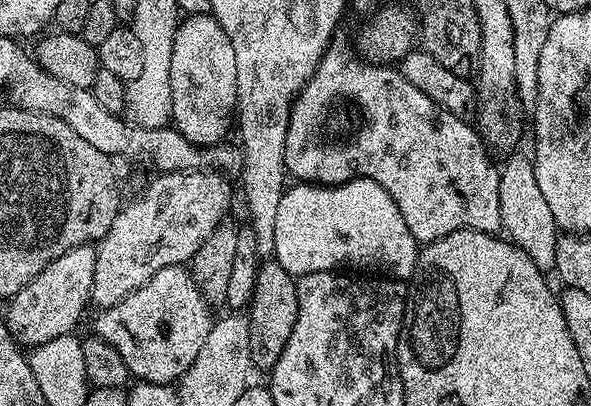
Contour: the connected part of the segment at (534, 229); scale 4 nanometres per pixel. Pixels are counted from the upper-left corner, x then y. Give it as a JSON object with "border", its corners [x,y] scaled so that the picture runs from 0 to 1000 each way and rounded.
{"border":[[[882,369],[870,372],[853,387],[854,406],[846,406],[844,421],[844,527],[848,530],[848,562],[853,579],[866,591],[875,608],[883,611],[912,655],[919,672],[934,672],[939,663],[939,606],[946,564],[939,537],[932,537],[932,515],[912,470],[912,448],[905,438],[900,392],[890,387]]]}

